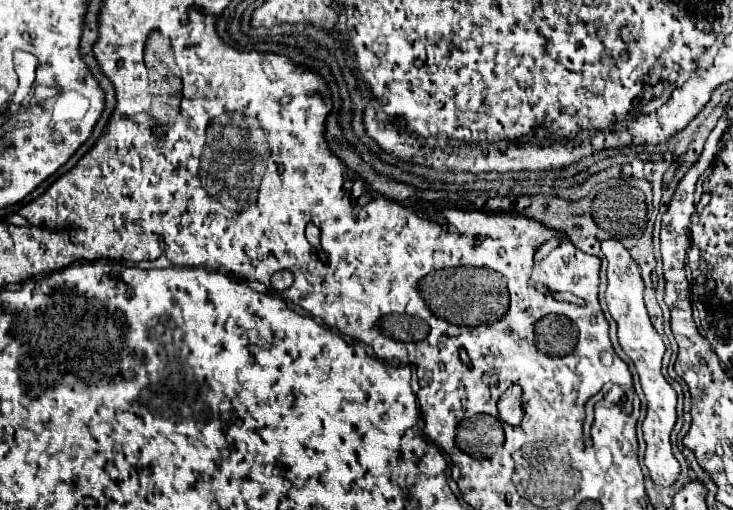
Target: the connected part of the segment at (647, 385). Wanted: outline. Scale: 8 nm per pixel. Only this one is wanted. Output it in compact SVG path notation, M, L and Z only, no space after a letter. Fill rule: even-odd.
M616 239L602 243L602 253L608 261L608 289L606 289L606 303L610 315L618 323L618 341L624 349L624 353L634 361L636 371L640 375L640 383L648 401L648 415L642 423L644 429L644 441L646 441L646 455L644 463L650 471L650 477L658 485L672 485L680 473L680 465L672 453L670 445L670 433L676 423L676 391L662 375L662 357L666 351L666 345L658 331L652 327L648 311L642 301L642 289L644 283L640 279L640 267L630 257L630 253L624 249L624 245Z

